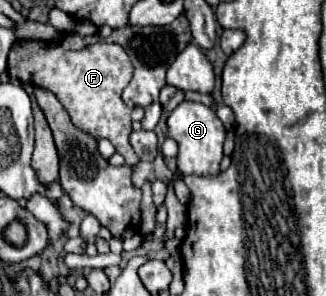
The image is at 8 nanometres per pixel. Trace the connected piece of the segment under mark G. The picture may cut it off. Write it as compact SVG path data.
M183 101L175 107L175 111L167 119L169 137L179 143L177 153L177 167L183 175L213 175L219 173L219 163L223 159L223 141L225 141L225 127L215 115L215 111L203 103Z

